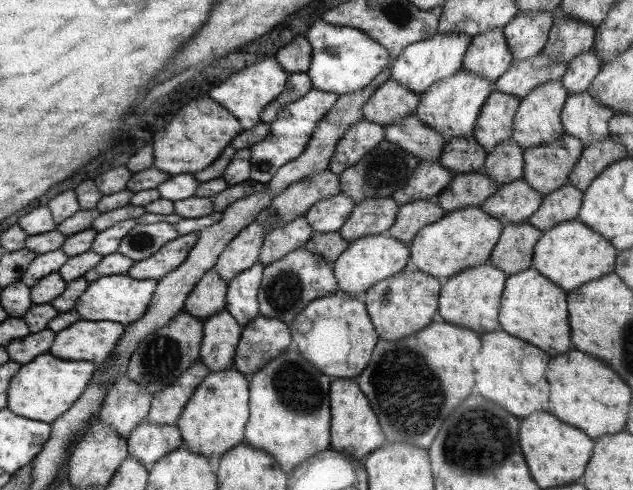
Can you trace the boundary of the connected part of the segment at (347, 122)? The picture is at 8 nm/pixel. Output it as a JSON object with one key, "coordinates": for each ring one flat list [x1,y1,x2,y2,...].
{"coordinates":[[390,60,390,64,385,66,385,68,383,68,382,71,380,71,380,73,368,83,368,85,362,87,362,89,352,91,352,93,342,93,342,95,338,95,338,99,334,101,334,105,330,107,330,111,318,121,318,125,316,125,316,129,312,131,312,136,308,143,306,143,306,147,302,149,302,153,300,153,298,157,294,157,294,160,290,160,278,168,274,173,274,176,272,176,272,178,265,184,264,189,266,189,268,195,272,195,272,198,274,198,274,196,282,191,282,189,288,187,289,184,292,184,308,175,318,173,318,171,328,169,330,157,332,156,332,153,334,153,336,143,338,143,340,137,346,133,346,129,350,128,350,125,362,119,362,113,360,113,362,104,370,98,370,94,374,92,375,88,378,88,379,85,388,80,391,64,392,60]]}

